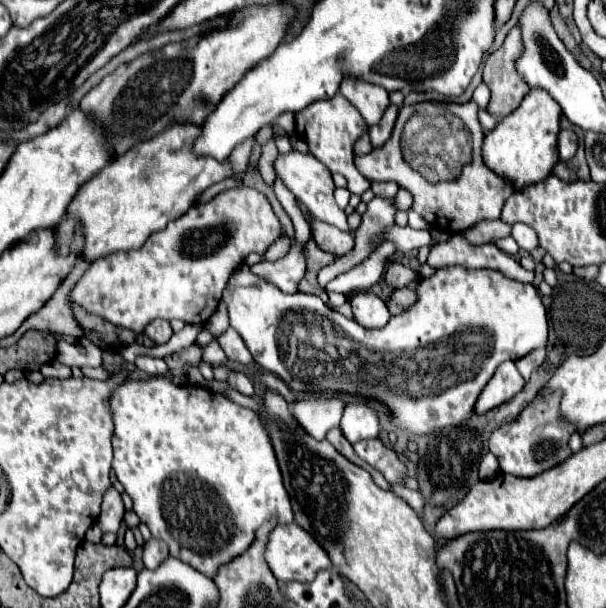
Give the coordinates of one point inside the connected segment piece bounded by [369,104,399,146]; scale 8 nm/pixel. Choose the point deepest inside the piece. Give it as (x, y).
(380, 133)

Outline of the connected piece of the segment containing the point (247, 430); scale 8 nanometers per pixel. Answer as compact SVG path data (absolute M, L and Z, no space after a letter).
M167 376L149 378L145 382L143 380L127 380L127 382L123 382L113 392L111 408L113 408L113 422L115 422L113 470L117 474L117 480L123 484L125 492L133 498L135 514L141 518L141 522L145 522L149 526L149 530L151 530L151 534L155 538L161 538L169 546L171 556L177 556L183 562L193 564L195 570L203 570L203 574L213 578L223 564L231 562L233 558L237 558L245 550L249 550L249 546L255 540L255 532L263 522L267 522L271 518L277 518L279 524L293 522L293 512L291 512L291 506L289 506L289 494L283 488L281 472L279 472L279 466L277 466L277 460L275 460L275 454L273 454L273 446L269 442L269 434L265 434L265 428L261 426L261 420L259 420L257 412L253 412L249 408L243 408L243 406L227 400L223 394L209 392L209 390L205 390L201 386L191 386L191 384L175 386L171 382L171 378L167 378Z

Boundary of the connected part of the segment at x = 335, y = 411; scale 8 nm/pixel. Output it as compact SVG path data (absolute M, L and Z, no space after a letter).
M339 394L311 396L293 404L293 416L313 438L323 440L325 434L339 426L345 410L345 400Z

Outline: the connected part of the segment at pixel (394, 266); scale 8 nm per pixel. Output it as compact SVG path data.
M391 262L385 270L385 282L391 290L399 290L399 288L405 288L413 282L415 278L415 272L403 264L397 264L397 262Z

